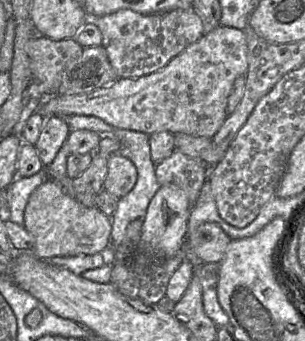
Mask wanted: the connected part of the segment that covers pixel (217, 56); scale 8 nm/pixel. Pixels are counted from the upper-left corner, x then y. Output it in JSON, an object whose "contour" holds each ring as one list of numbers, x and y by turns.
{"contour":[[219,26,185,48,164,68,152,74,115,82,90,93,45,98,38,111,62,118,93,116,115,129,151,135,168,131,212,138,227,118,227,100,235,80,246,75,247,39,244,30]]}

